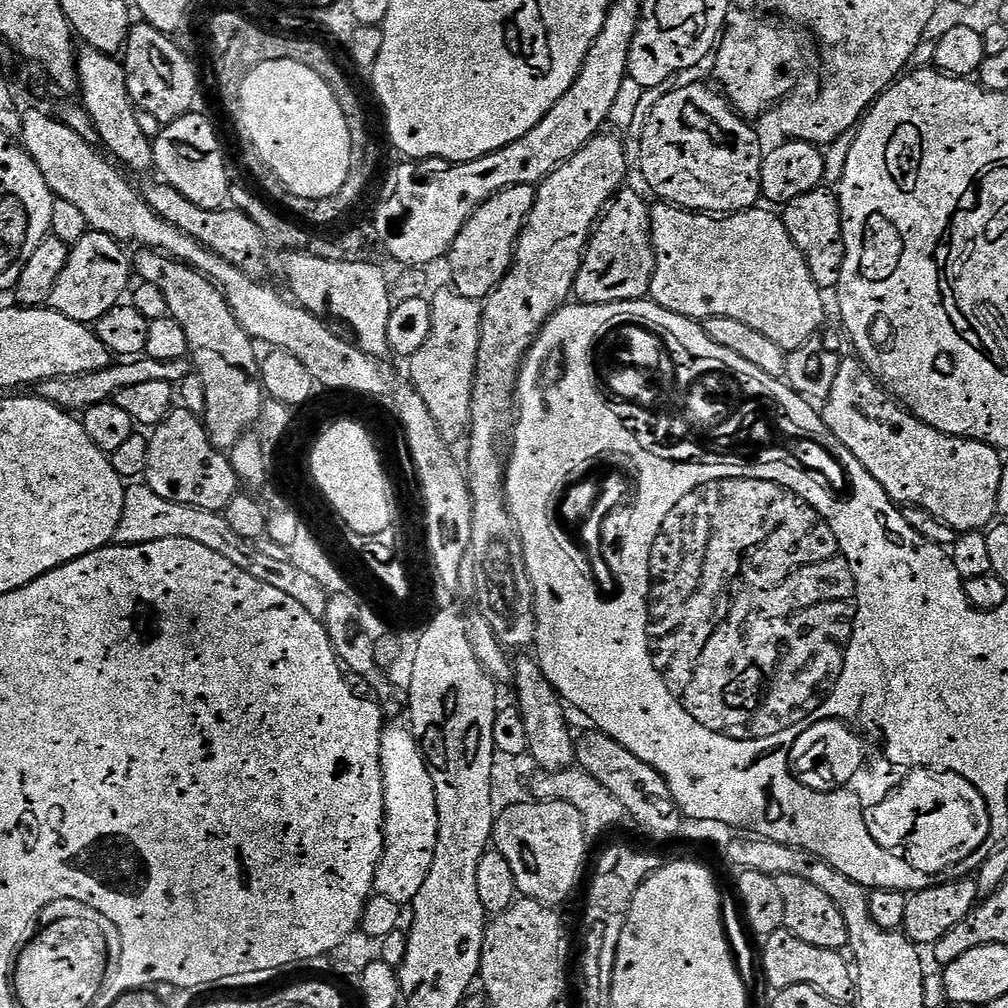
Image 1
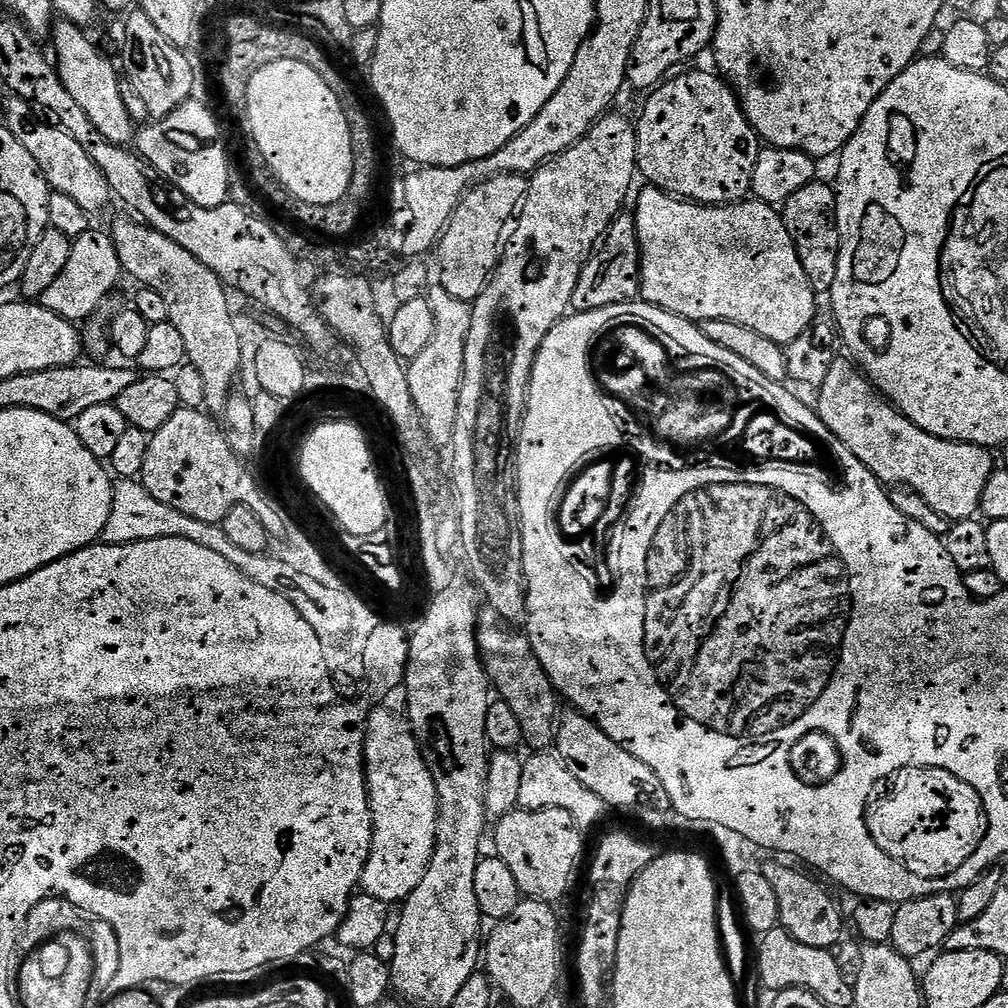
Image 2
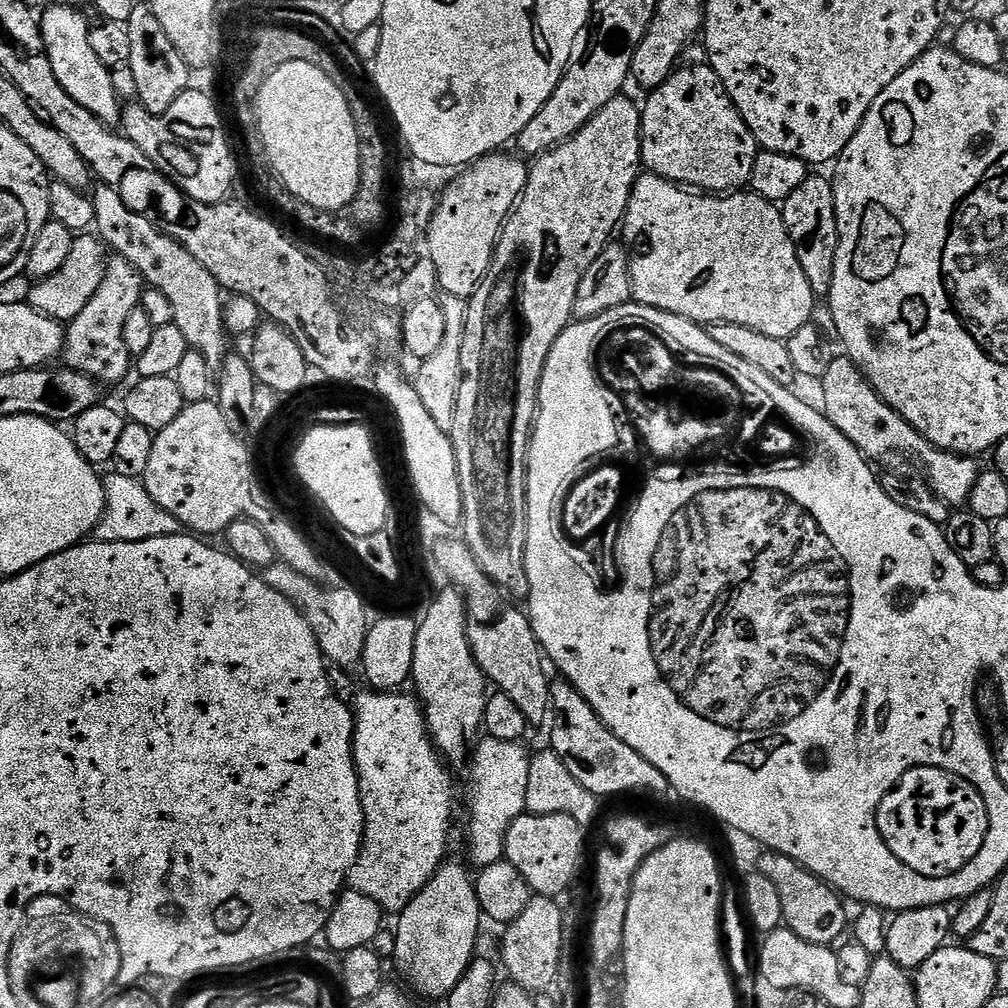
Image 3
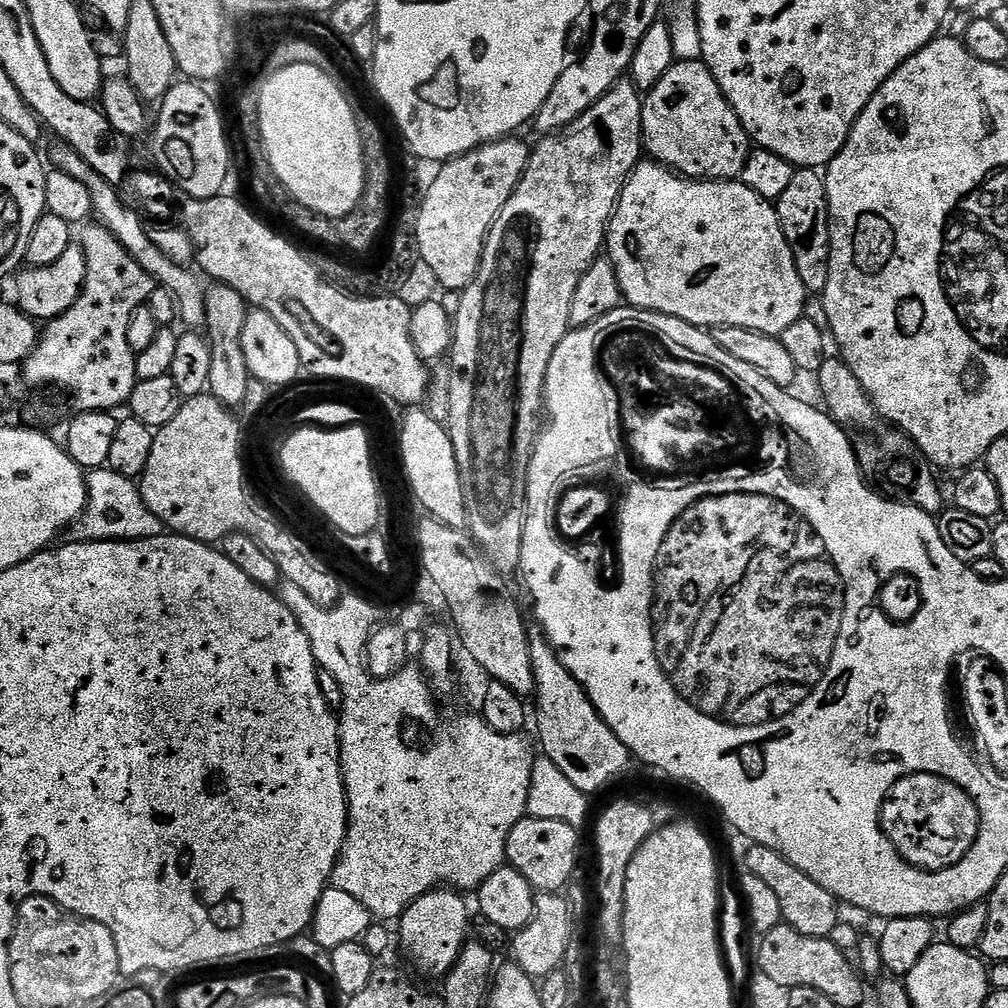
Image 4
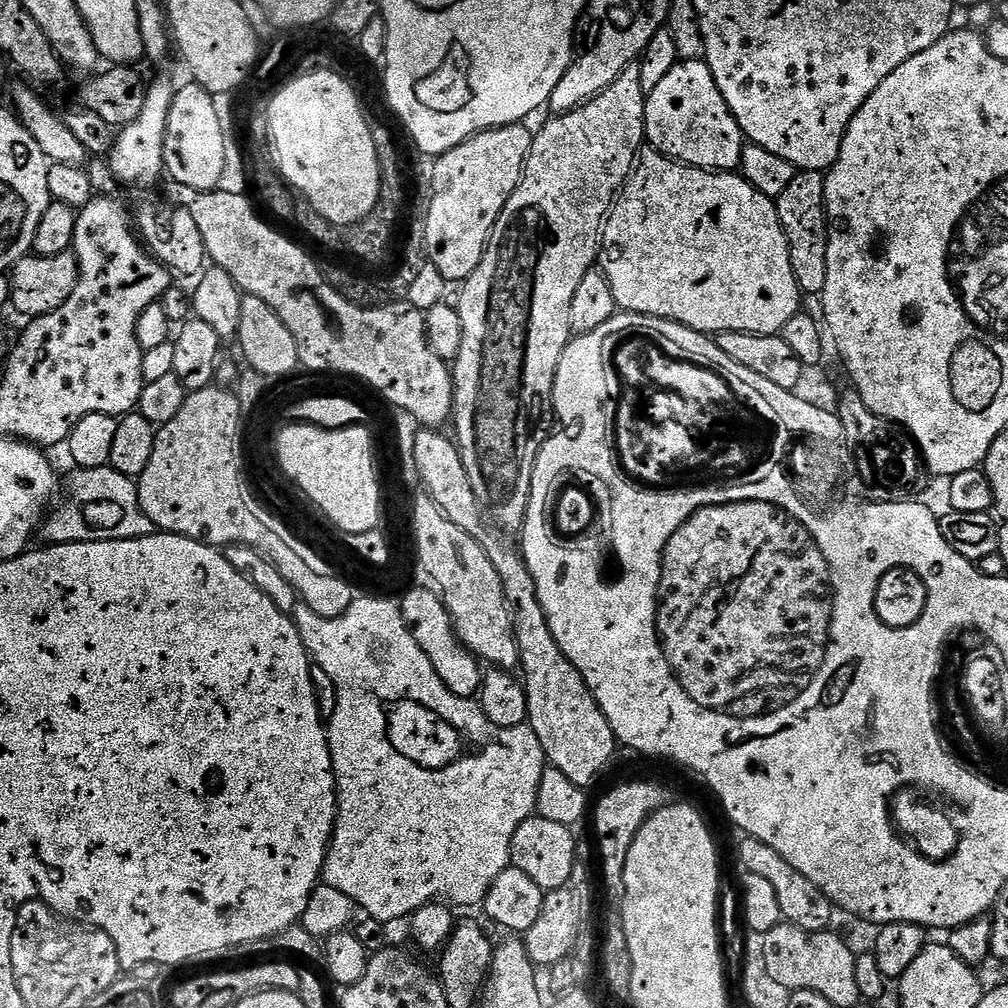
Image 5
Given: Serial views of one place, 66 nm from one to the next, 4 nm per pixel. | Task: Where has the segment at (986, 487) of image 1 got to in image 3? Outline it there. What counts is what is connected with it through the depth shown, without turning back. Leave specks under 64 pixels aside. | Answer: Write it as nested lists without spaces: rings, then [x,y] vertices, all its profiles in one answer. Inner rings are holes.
[[[847,354],[833,355],[826,374],[818,381],[818,387],[819,403],[826,419],[863,452],[869,461],[877,462],[883,456],[896,456],[899,452],[901,457],[915,458],[938,499],[949,506],[967,505],[970,490],[974,490],[974,482],[981,474],[981,465],[976,465],[977,461],[971,456],[959,456],[957,452],[944,452],[941,448],[936,448],[921,432],[914,430],[910,422],[903,420],[873,390],[870,381],[860,373],[860,367]]]

